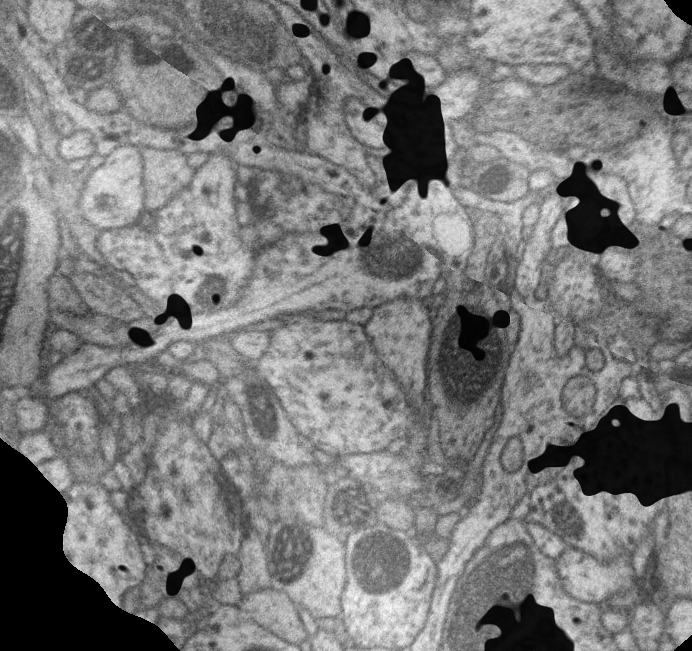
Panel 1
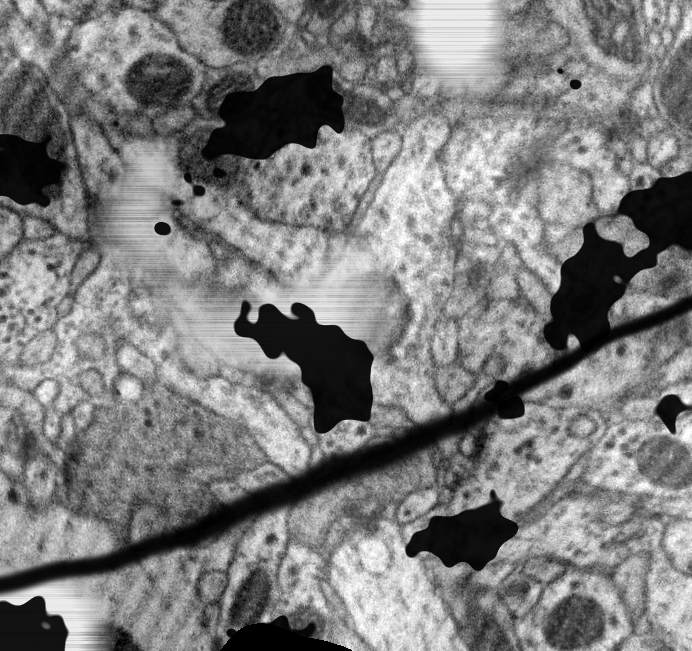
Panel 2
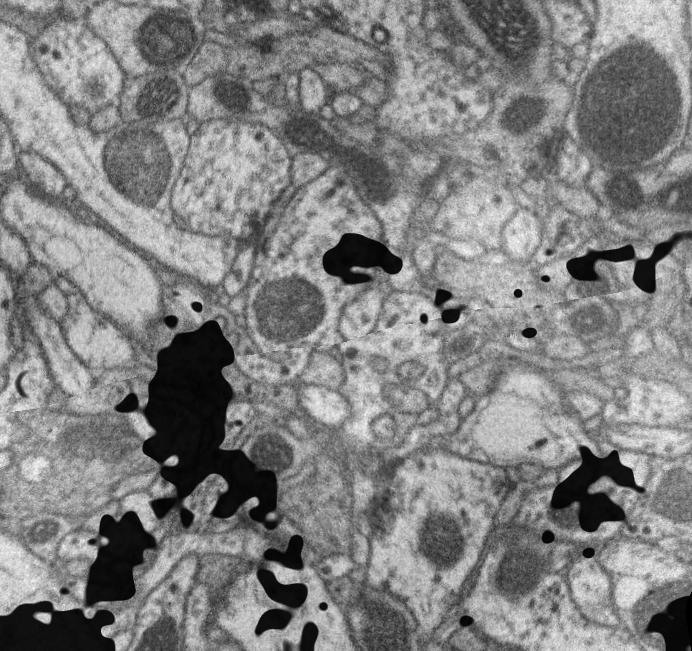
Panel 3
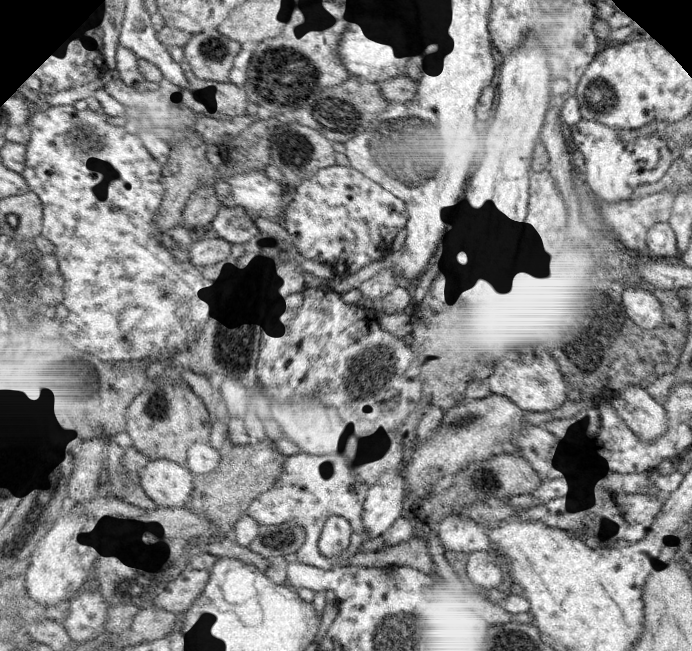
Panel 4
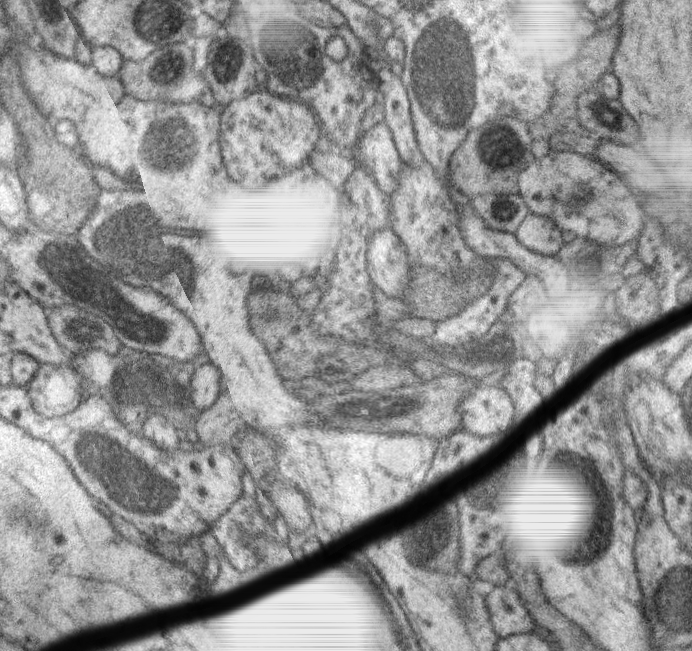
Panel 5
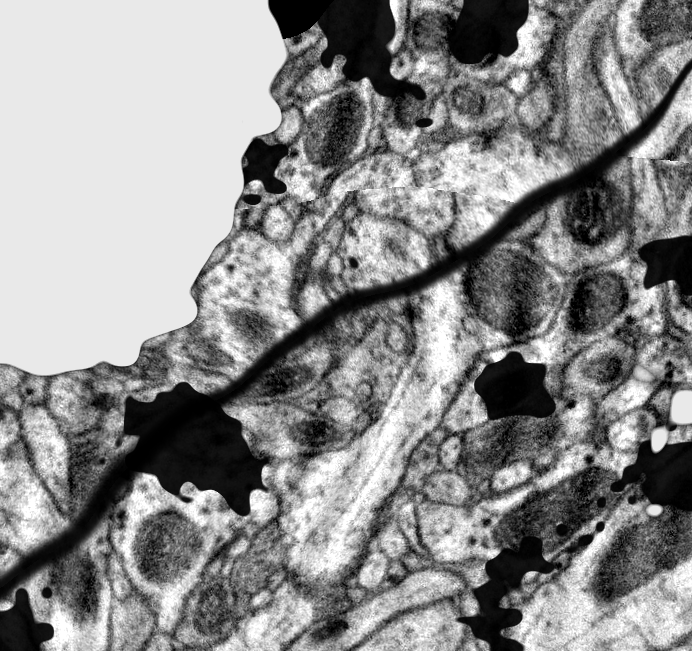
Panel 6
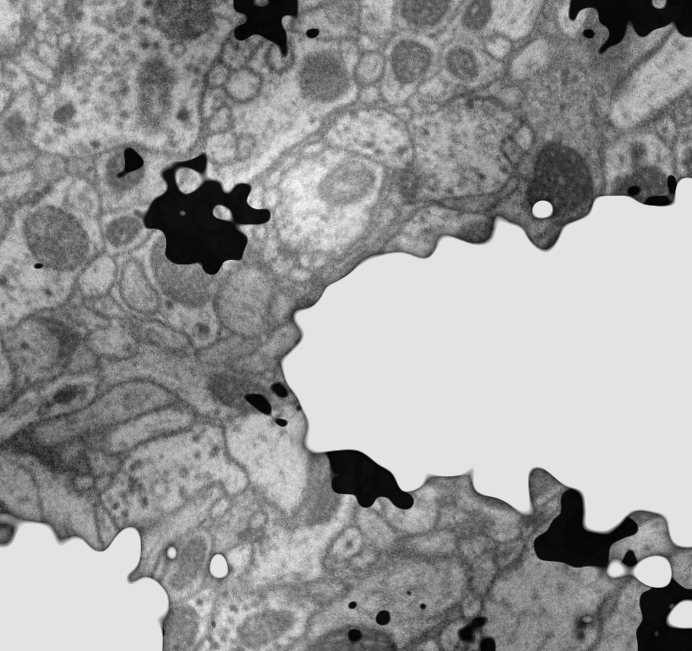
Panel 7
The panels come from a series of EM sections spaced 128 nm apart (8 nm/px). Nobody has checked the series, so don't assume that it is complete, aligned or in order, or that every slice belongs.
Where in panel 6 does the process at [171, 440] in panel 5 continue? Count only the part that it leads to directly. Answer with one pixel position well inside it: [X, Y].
[514, 475]

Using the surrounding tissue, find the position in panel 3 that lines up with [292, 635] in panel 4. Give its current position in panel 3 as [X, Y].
[505, 442]

